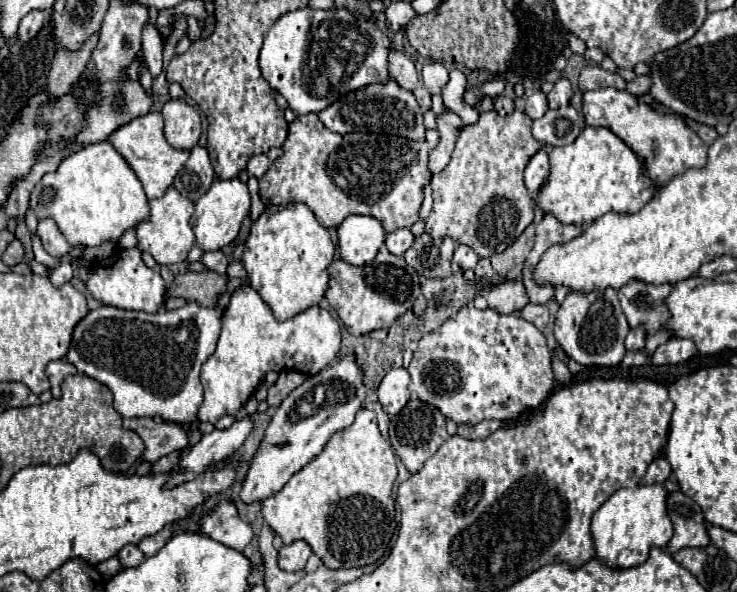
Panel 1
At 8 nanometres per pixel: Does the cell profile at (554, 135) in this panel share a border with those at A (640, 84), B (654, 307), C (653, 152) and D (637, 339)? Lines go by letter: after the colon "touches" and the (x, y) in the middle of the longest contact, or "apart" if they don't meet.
A: apart
B: apart
C: touches (583, 118)
D: apart

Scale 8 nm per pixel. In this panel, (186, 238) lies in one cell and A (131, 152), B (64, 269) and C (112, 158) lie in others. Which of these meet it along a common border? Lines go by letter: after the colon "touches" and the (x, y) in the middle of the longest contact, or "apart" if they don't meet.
A: touches (163, 195)
B: apart
C: touches (148, 216)

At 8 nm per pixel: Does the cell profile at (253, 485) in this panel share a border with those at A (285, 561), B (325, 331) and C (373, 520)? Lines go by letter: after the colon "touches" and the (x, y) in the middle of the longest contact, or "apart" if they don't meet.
A: apart
B: touches (314, 374)
C: touches (313, 457)

